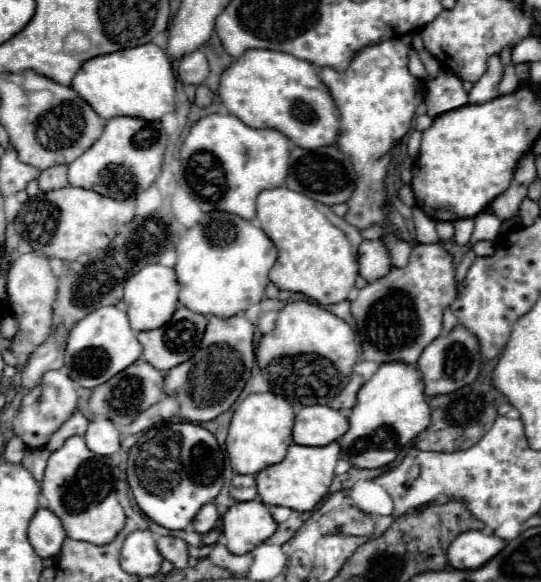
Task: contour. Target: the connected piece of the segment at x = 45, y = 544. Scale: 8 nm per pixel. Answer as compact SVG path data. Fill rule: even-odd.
M40 508L32 516L28 526L28 540L40 558L54 558L60 552L64 538L66 534L56 514L46 508Z

